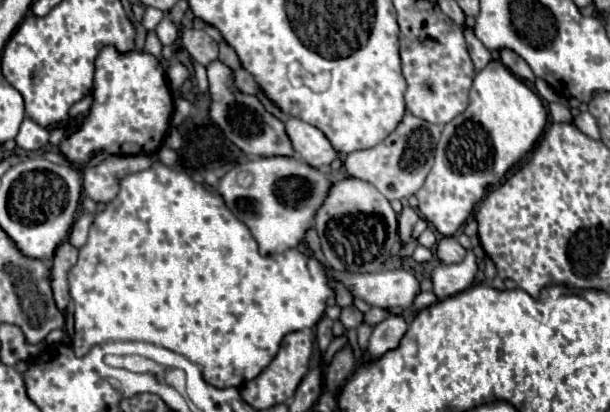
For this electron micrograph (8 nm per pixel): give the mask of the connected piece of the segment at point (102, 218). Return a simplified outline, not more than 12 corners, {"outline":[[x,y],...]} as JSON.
{"outline":[[158,157],[68,275],[72,349],[146,341],[240,387],[312,329],[328,277],[412,307],[404,269],[262,257]]}

